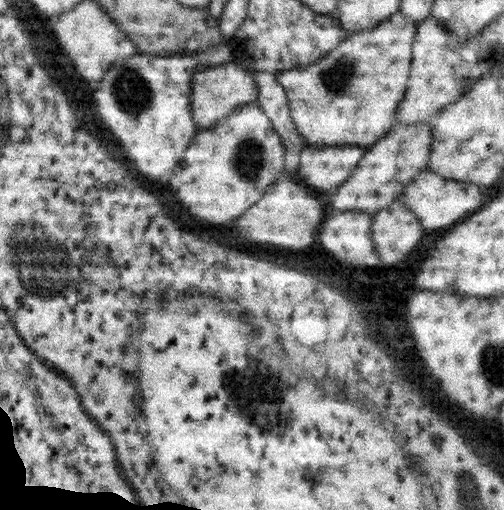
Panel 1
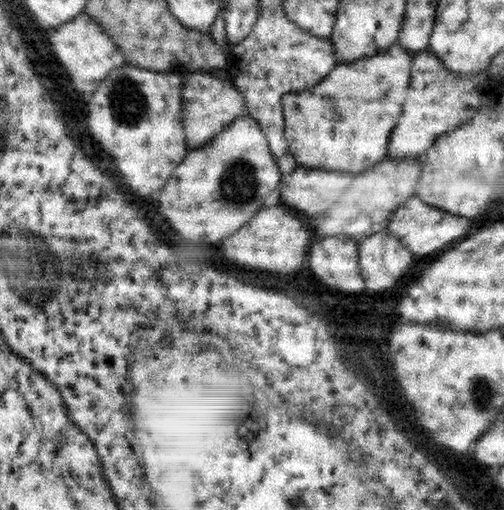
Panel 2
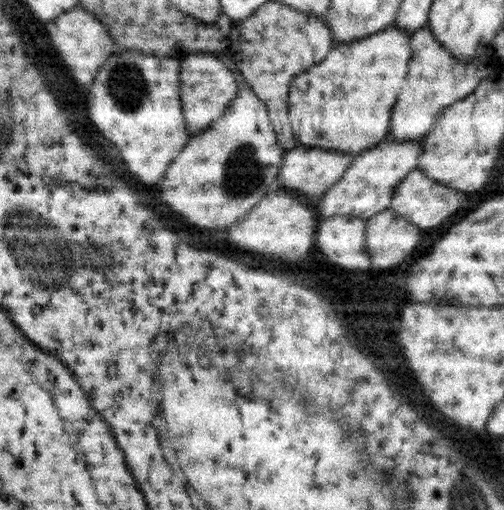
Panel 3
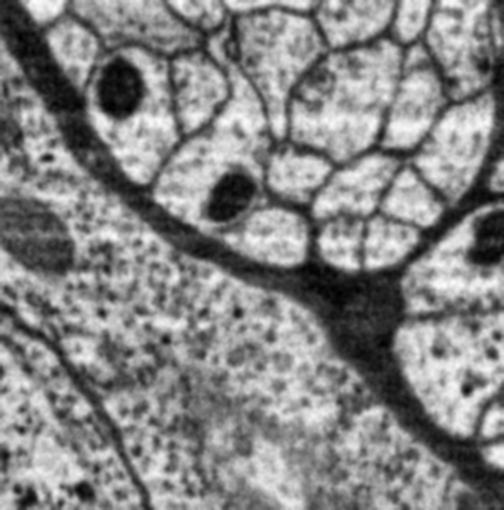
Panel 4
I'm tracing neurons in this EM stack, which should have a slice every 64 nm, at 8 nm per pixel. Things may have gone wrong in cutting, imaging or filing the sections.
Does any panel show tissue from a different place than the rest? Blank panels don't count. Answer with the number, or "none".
none

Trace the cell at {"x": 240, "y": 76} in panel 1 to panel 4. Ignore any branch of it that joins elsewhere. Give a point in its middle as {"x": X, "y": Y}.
{"x": 199, "y": 88}

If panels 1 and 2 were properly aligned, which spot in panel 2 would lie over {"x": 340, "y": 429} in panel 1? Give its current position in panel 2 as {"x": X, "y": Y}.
{"x": 322, "y": 451}

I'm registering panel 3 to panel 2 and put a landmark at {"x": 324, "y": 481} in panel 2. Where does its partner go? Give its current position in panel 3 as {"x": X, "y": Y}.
{"x": 343, "y": 459}

